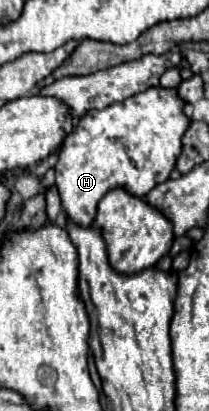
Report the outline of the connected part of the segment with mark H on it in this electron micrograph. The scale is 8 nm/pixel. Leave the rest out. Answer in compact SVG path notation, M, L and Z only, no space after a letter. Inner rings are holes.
M149 88L141 94L135 94L123 102L115 102L105 110L89 110L67 136L59 150L59 160L55 166L57 188L61 196L61 206L67 218L77 226L91 226L97 202L115 188L125 188L131 196L143 198L157 184L165 182L175 170L177 156L181 154L181 138L189 126L189 118L183 114L183 100L173 88Z

